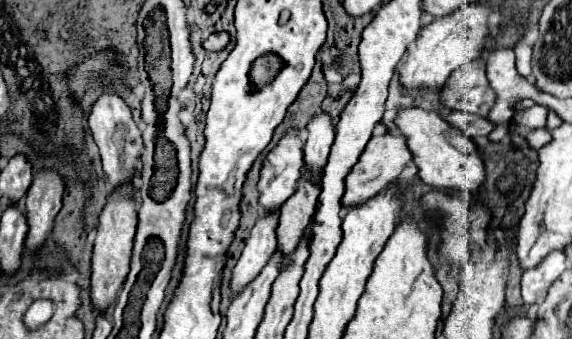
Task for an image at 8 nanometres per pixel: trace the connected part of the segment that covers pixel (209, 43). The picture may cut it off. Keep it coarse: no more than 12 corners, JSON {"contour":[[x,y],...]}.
{"contour":[[215,32],[203,42],[205,50],[223,50],[229,34]]}

